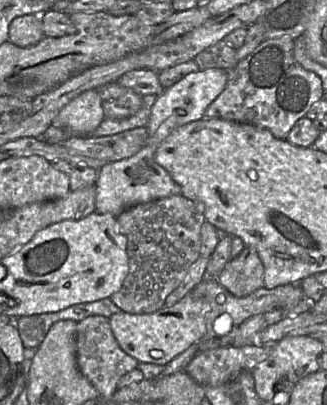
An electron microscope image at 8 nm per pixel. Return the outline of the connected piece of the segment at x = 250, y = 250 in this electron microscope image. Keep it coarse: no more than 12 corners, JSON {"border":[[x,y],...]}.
{"border":[[254,247],[231,258],[218,281],[234,296],[264,286]]}

